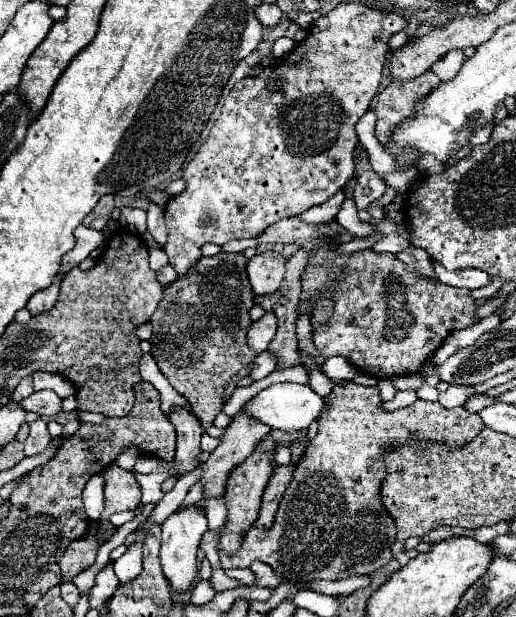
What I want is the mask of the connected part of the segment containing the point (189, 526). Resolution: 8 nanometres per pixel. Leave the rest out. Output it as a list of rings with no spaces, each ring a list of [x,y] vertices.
[[[187,507],[183,511],[175,511],[163,523],[163,541],[161,541],[159,559],[161,559],[163,575],[175,593],[189,591],[197,577],[197,571],[199,571],[197,551],[199,551],[199,543],[201,543],[201,537],[205,531],[207,531],[207,517],[197,507]]]

